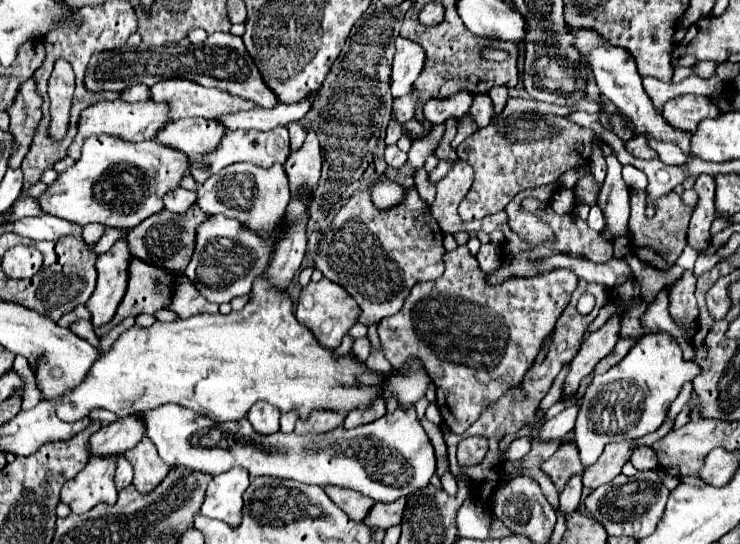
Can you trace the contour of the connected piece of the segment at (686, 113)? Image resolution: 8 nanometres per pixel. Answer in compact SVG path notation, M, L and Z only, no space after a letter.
M679 95L675 99L669 99L663 105L665 119L683 131L693 131L697 129L699 121L707 117L717 117L721 111L719 107L703 95Z

